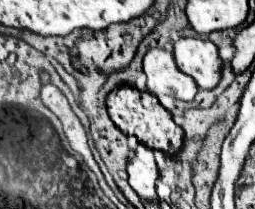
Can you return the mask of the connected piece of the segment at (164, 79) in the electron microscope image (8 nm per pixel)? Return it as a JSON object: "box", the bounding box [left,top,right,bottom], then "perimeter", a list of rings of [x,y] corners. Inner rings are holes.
{"box":[144,49,198,101],"perimeter":[[[150,49],[146,53],[144,73],[148,77],[148,91],[156,97],[168,95],[172,99],[192,101],[198,93],[194,79],[176,67],[174,55],[166,49]]]}

